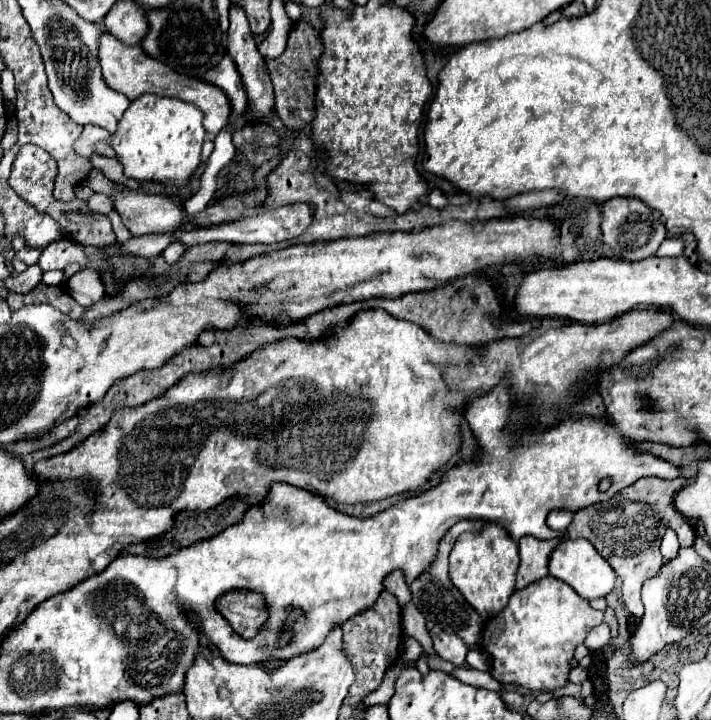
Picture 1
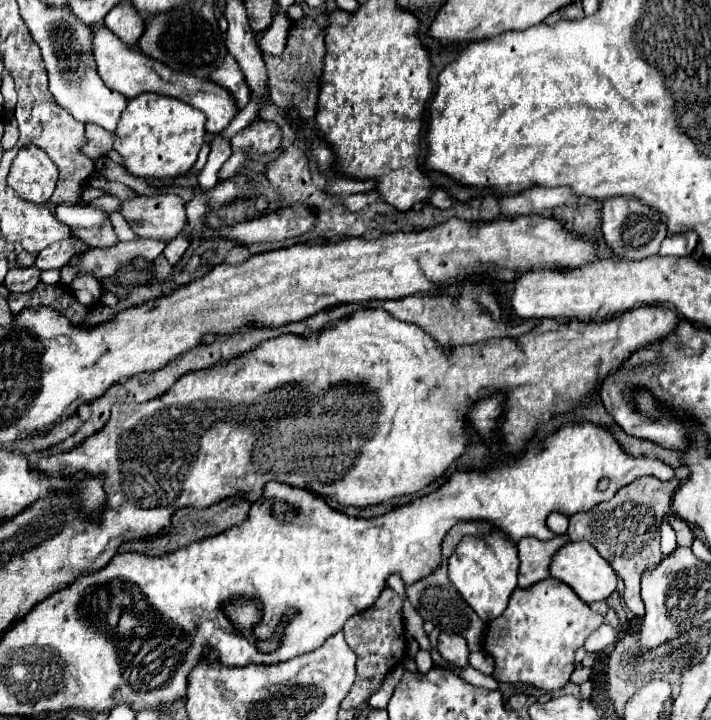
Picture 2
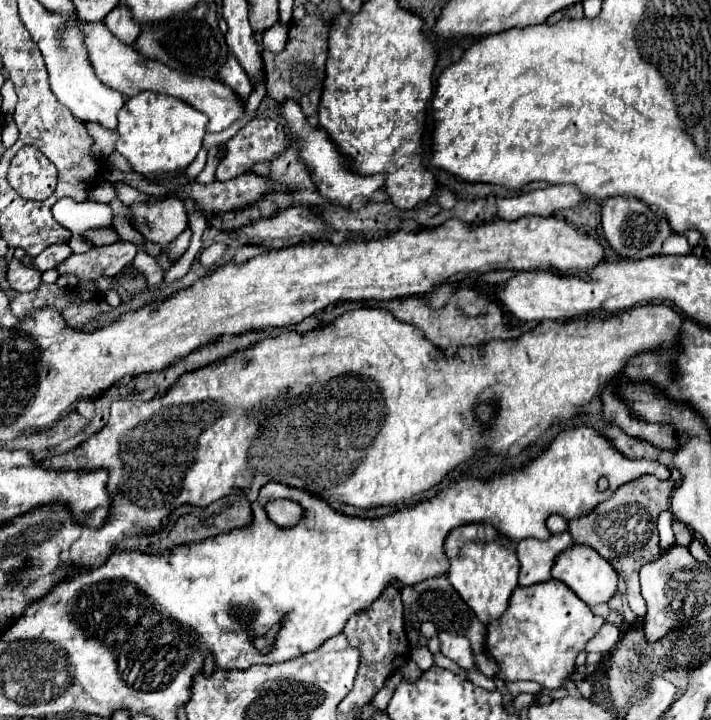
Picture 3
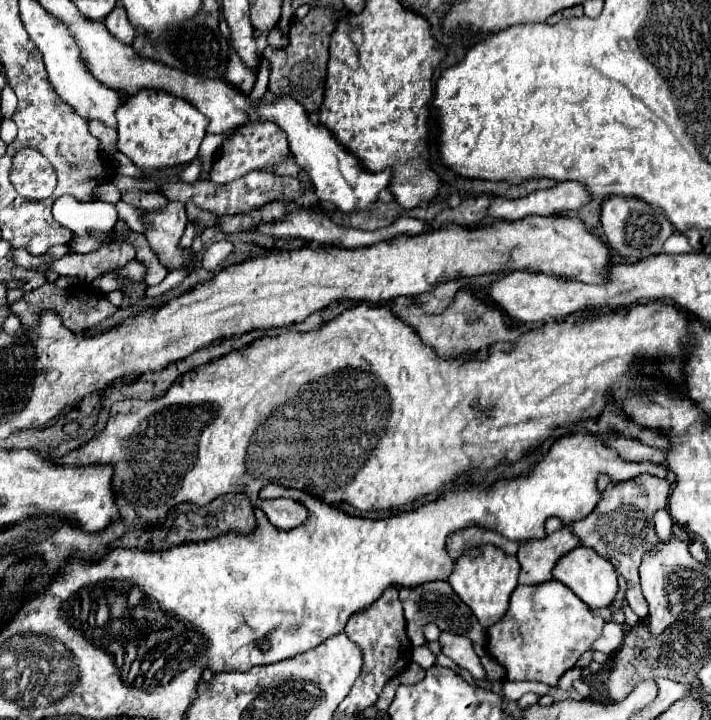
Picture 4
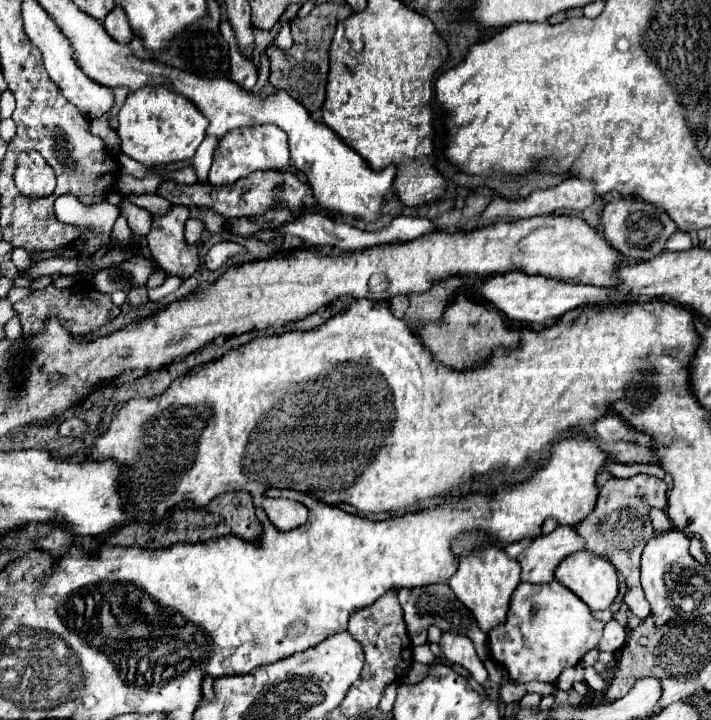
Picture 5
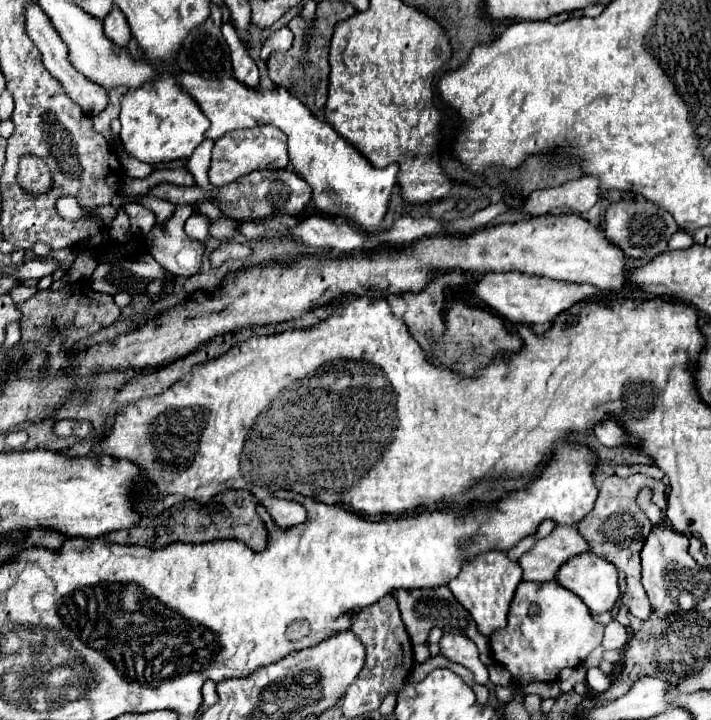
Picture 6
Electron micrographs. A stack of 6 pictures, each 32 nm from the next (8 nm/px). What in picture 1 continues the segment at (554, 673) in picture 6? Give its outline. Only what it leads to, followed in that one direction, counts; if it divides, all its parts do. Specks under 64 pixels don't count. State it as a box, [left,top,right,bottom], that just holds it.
[482,576,604,690]

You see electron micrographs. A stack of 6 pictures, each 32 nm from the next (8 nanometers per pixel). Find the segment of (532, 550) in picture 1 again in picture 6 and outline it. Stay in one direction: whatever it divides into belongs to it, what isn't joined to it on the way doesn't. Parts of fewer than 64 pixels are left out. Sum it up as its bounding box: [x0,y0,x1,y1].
[520,526,590,580]

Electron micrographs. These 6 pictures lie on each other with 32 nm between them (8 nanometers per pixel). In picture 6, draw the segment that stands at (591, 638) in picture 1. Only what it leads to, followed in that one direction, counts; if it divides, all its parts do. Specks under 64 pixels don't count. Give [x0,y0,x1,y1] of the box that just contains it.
[602,620,628,650]

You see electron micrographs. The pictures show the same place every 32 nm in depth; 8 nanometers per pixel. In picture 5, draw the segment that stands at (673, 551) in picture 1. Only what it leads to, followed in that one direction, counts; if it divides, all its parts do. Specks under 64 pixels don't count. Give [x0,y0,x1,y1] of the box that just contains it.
[650,508,672,532]

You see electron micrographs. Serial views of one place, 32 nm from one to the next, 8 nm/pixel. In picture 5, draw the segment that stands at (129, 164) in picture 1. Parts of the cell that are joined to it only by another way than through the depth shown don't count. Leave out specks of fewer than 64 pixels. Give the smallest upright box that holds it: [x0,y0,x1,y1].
[118,84,208,166]

